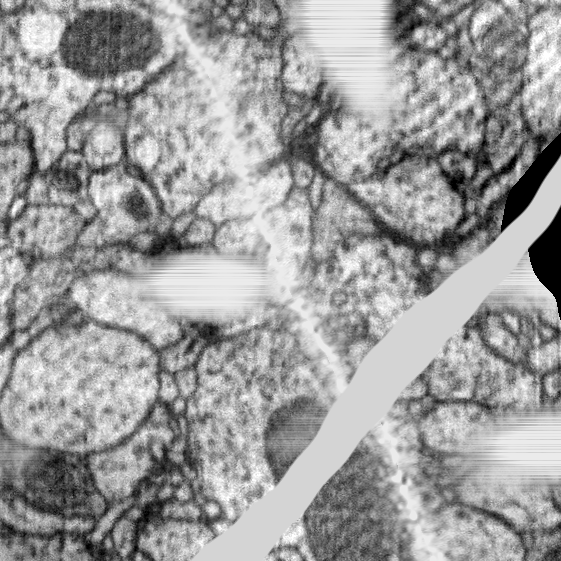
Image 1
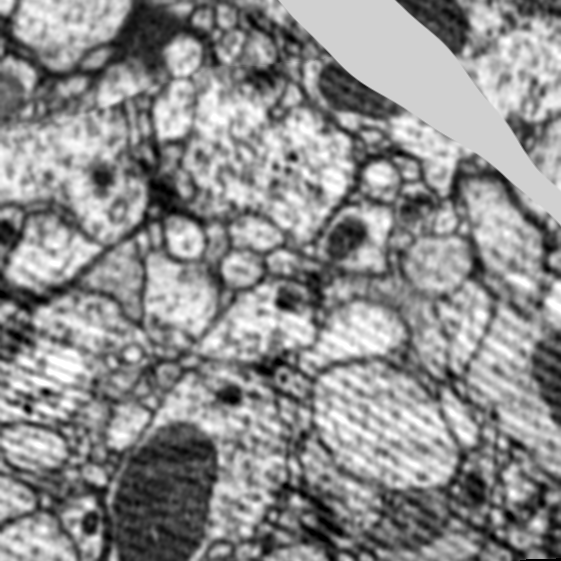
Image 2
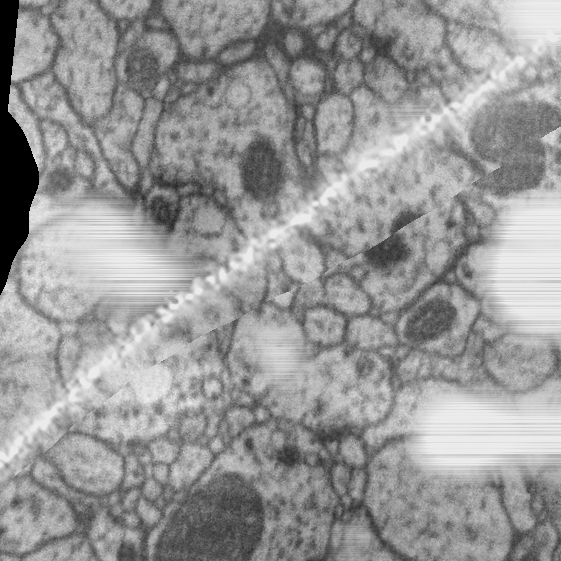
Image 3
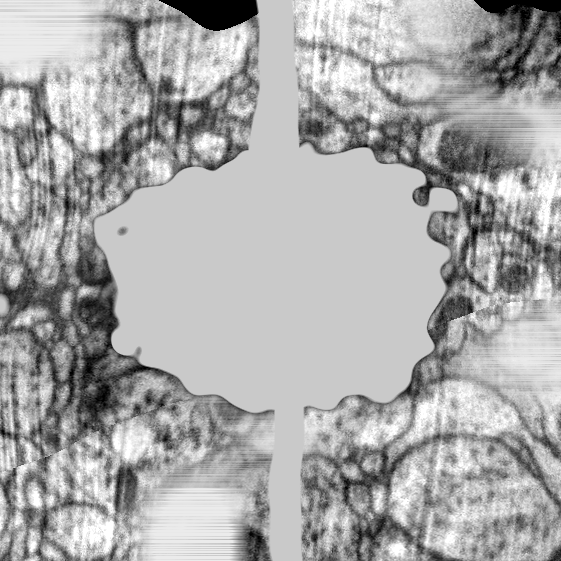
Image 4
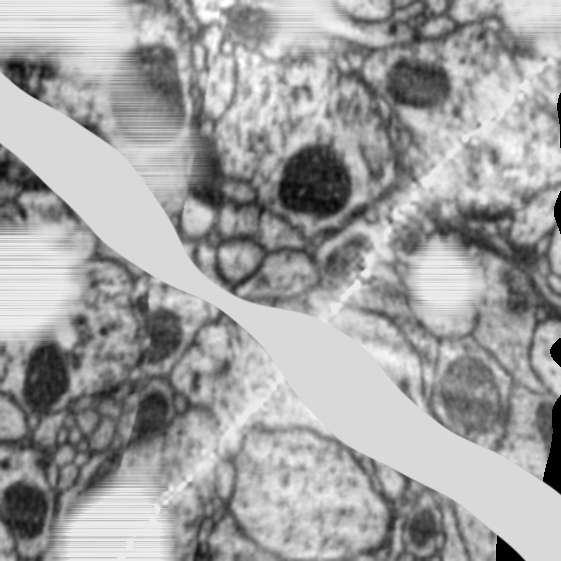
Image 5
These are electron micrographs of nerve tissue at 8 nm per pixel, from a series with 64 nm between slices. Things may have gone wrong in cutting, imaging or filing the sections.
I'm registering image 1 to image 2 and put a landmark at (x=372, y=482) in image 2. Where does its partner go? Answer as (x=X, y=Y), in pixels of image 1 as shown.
(x=97, y=450)

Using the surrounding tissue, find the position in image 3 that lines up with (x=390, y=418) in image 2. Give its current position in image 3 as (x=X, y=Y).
(x=449, y=499)

